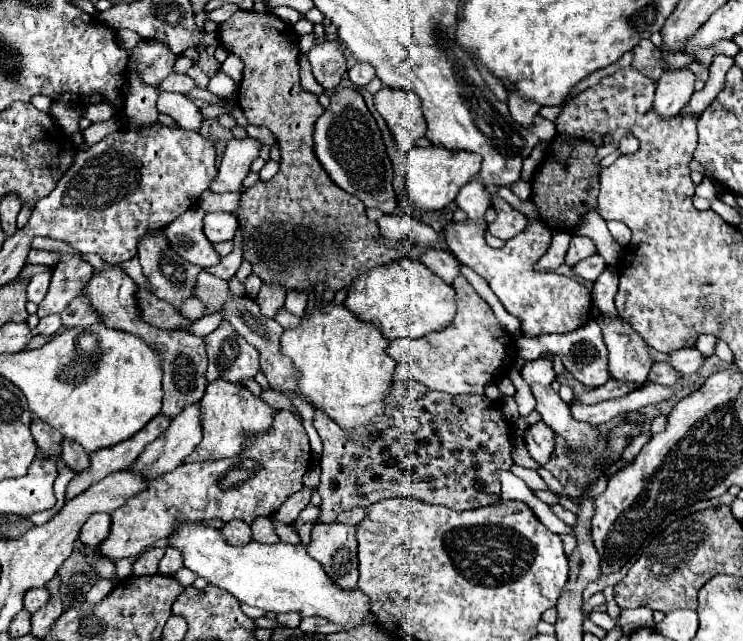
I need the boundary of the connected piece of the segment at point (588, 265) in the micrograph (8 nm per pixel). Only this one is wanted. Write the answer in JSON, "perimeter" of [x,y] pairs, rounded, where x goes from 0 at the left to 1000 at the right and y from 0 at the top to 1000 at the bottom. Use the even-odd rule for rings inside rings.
{"perimeter":[[[799,396],[799,399],[789,402],[789,406],[783,406],[781,412],[775,412],[773,415],[773,427],[786,434],[786,437],[802,437],[813,424],[816,415],[818,415],[816,406],[808,396]]]}

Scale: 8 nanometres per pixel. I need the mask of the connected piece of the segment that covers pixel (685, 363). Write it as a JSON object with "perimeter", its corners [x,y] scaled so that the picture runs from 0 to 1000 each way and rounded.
{"perimeter":[[[915,543],[904,546],[896,565],[910,574],[910,580],[915,580],[918,587],[929,587],[945,571],[945,552],[937,543]]]}

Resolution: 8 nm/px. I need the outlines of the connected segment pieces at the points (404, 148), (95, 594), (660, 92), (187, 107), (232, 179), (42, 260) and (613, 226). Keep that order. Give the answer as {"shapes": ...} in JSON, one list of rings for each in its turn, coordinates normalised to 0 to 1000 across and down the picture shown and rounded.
{"shapes":[[[[514,137],[503,147],[503,165],[520,187],[541,240],[555,234],[560,218],[573,209],[573,187],[565,172],[565,156],[555,150],[555,144]]],[[[135,902],[135,905],[116,924],[116,936],[118,936],[121,942],[129,942],[129,939],[135,939],[145,924],[151,924],[151,917],[153,917],[153,908],[151,908],[151,905]]],[[[923,106],[913,109],[910,119],[904,119],[902,112],[894,112],[883,134],[883,156],[878,165],[880,175],[891,187],[902,187],[904,181],[910,181],[915,168],[929,156],[934,144],[934,125],[937,119]]],[[[215,142],[211,170],[215,176],[231,181],[237,187],[237,193],[248,203],[269,200],[269,190],[272,190],[269,172],[248,147]]],[[[312,215],[301,234],[299,256],[293,262],[293,275],[285,281],[283,296],[291,303],[299,300],[323,300],[326,296],[326,281],[336,268],[339,250],[347,243],[347,231],[353,225],[342,215]]],[[[42,387],[36,399],[36,412],[61,413],[73,417],[81,407],[78,396],[61,390]]],[[[821,343],[818,346],[818,359],[824,362],[826,374],[834,381],[834,384],[845,384],[848,381],[848,356],[840,349],[840,346],[829,346],[829,343]]]]}

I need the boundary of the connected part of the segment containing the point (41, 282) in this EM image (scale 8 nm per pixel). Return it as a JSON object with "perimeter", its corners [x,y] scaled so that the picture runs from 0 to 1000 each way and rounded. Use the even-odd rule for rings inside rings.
{"perimeter":[[[65,424],[48,427],[48,431],[38,440],[38,452],[35,452],[38,468],[43,468],[46,474],[54,474],[57,465],[62,462],[62,456],[65,456],[65,443],[67,443],[67,427],[65,427]]]}

